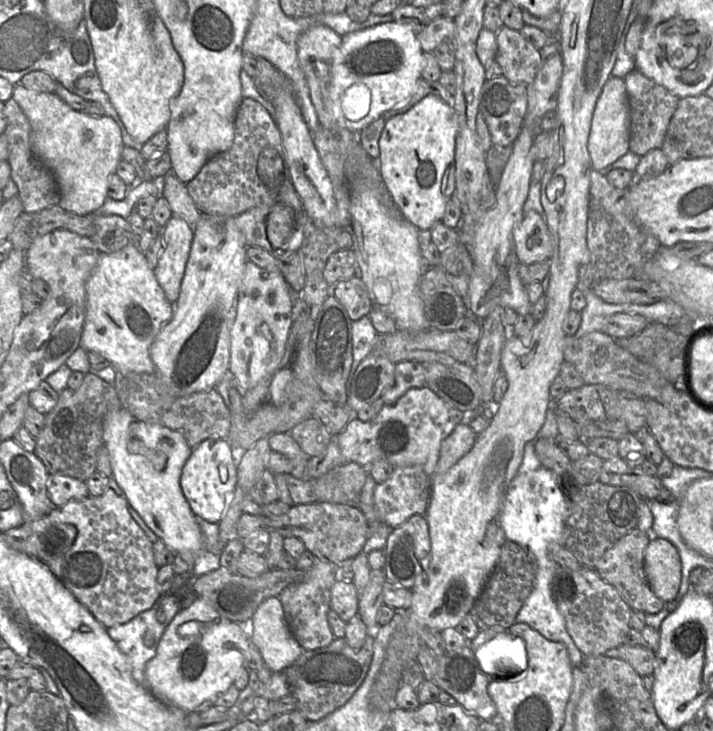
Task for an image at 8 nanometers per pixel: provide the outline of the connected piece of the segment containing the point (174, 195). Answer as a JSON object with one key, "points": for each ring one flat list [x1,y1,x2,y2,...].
{"points":[[172,171,163,177,162,196,167,200,173,215,184,219,192,228,196,225,202,213,189,195,186,184]]}

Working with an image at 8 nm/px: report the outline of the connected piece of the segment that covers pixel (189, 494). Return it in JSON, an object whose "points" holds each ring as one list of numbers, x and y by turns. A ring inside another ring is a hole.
{"points":[[207,439,193,448,183,466,180,486,196,518,219,524,233,497,237,484,237,467,228,439]]}

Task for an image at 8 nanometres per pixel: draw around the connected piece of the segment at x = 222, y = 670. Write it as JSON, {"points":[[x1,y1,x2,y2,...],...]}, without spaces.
{"points":[[198,596,190,606,175,615,160,639,156,656,147,663,145,676,149,690,166,705,172,702,189,714,215,706,216,700,234,684,244,667,251,625,252,620,245,623,228,620,209,601]]}

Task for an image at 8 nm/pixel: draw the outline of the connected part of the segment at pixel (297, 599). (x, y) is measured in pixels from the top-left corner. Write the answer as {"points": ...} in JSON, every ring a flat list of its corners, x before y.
{"points":[[314,556,313,565,307,571,307,580,287,587,279,596,287,625,293,637,304,650,327,647,335,639,328,623,327,614,331,609,331,590,336,582,338,568,338,564,323,557]]}

